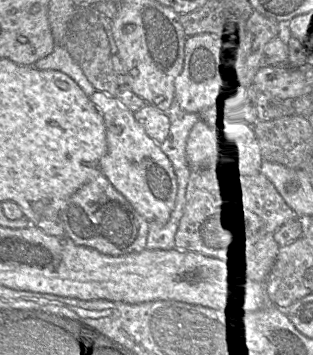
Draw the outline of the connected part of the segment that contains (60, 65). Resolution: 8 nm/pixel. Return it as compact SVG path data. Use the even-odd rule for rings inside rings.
M55 45L48 56L36 61L31 67L36 70L53 70L66 74L88 97L92 96L96 91L87 80L80 66L62 46Z

